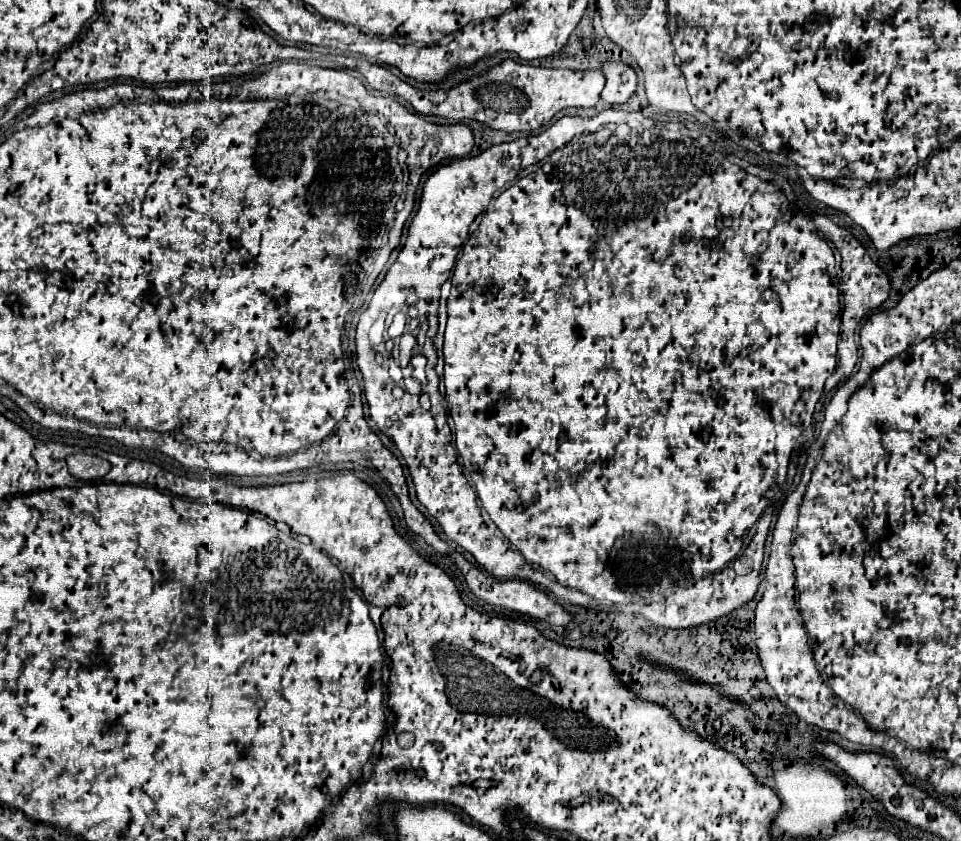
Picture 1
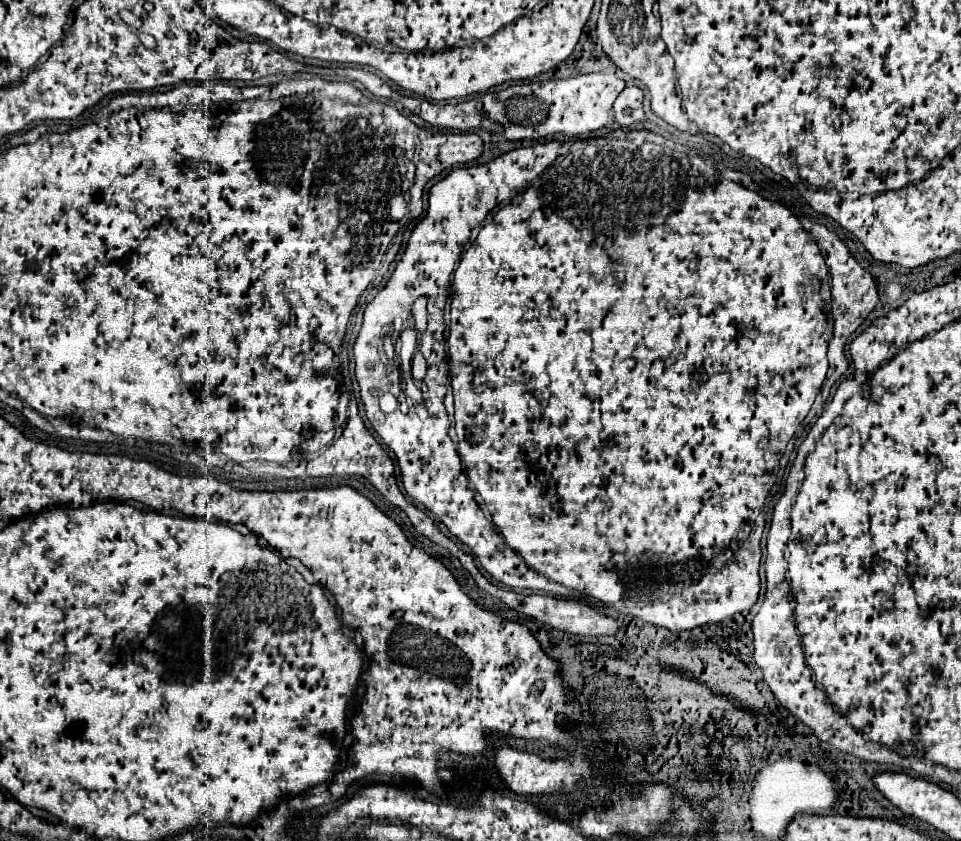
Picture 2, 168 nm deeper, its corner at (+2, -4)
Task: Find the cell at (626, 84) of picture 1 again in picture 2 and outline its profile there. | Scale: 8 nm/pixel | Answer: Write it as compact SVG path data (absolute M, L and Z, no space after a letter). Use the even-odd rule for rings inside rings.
M625 86L613 104L615 120L621 126L629 126L637 120L645 120L641 102L643 102L643 90L637 86Z

